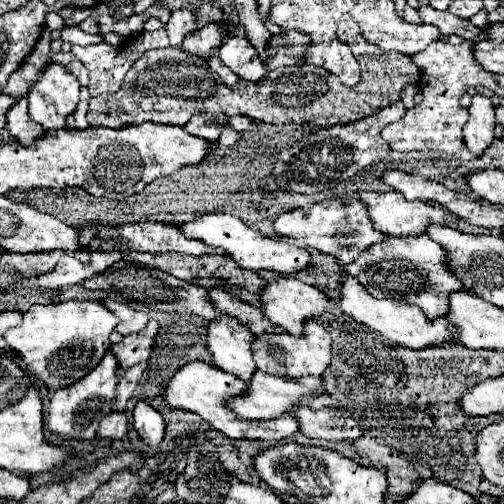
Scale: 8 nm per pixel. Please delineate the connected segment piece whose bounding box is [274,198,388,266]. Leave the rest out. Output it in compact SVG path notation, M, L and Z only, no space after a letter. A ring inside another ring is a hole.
M328 198L324 202L316 202L316 204L302 206L292 212L280 214L274 222L274 230L286 238L294 238L296 242L300 242L300 246L312 246L324 254L336 256L344 266L354 262L358 258L358 254L368 250L374 242L388 236L372 226L372 220L368 216L368 208L364 202L360 202L360 200L344 202L344 200L336 200L336 198ZM348 242L350 242L350 248L346 248ZM334 246L336 246L338 254L334 254Z

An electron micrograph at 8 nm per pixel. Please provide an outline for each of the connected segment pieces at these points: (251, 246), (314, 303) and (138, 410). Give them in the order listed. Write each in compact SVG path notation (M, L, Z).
M204 214L192 222L176 224L176 226L182 228L186 232L186 236L190 236L190 238L202 240L214 248L224 248L236 260L236 264L244 270L254 270L254 272L272 270L278 274L292 274L292 272L304 270L312 264L306 248L298 248L298 246L292 246L282 240L272 240L272 238L248 228L240 218L230 216L230 214Z
M280 278L276 282L266 284L266 296L262 296L262 310L270 318L272 324L284 326L294 336L302 336L304 322L308 322L308 320L322 322L322 318L328 310L328 300L330 298L314 286L308 286L296 278Z
M138 402L134 408L134 428L148 446L158 446L164 438L164 418L148 402Z

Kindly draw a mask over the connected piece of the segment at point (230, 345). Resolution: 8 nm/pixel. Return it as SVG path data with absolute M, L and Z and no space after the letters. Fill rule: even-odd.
M222 316L222 320L208 324L208 352L214 364L246 382L256 372L250 348L254 338L256 336L244 324L230 316Z

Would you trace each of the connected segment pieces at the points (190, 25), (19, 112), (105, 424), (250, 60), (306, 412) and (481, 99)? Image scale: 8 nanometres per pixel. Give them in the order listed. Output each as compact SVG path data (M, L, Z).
M174 10L168 24L166 24L166 32L170 36L170 46L180 48L182 40L188 32L194 32L196 28L196 16L190 10Z
M18 100L18 104L14 104L10 108L10 112L6 114L8 122L6 128L10 130L10 134L22 144L22 146L32 146L36 140L42 138L42 128L38 128L38 124L34 124L28 116L28 102L26 100Z
M112 412L110 416L102 418L98 436L114 440L114 438L126 436L126 432L128 432L128 418L126 418L126 414L124 412Z
M244 36L226 38L220 46L218 56L242 80L258 82L266 74L266 68L262 64L262 60L258 60L258 54L254 52L254 46Z
M318 396L318 400L306 400L298 408L296 418L300 420L300 432L310 438L354 442L362 436L360 424L330 396Z
M476 94L476 96L472 96L472 106L468 110L470 110L470 118L464 126L464 144L468 146L468 150L472 154L482 156L496 138L494 106L492 106L490 98Z

